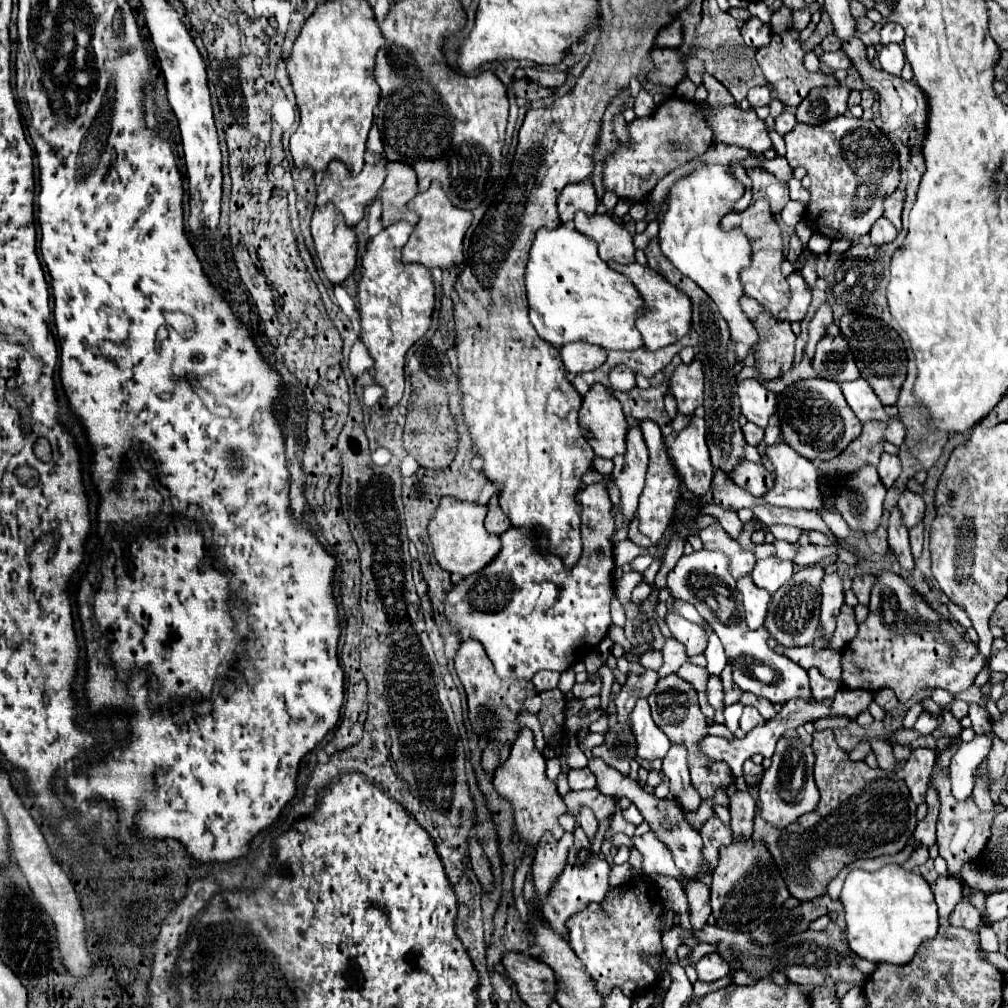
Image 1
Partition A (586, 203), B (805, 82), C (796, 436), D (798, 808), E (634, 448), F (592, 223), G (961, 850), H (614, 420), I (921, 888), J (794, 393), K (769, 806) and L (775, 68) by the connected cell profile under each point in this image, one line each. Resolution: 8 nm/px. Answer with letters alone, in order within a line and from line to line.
A
B L
C J
D K
E
F
G
H
I

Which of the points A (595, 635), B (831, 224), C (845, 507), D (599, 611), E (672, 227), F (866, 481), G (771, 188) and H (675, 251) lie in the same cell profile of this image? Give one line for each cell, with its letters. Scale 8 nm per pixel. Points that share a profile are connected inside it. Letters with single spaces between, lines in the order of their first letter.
A D
B
C F
E H
G

